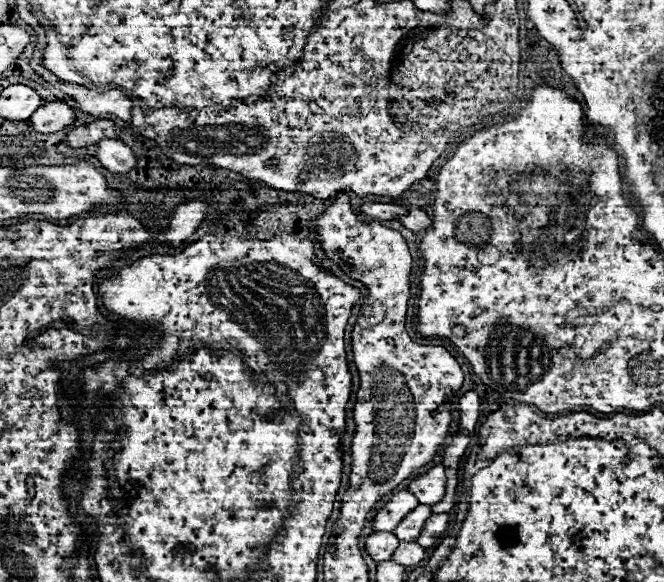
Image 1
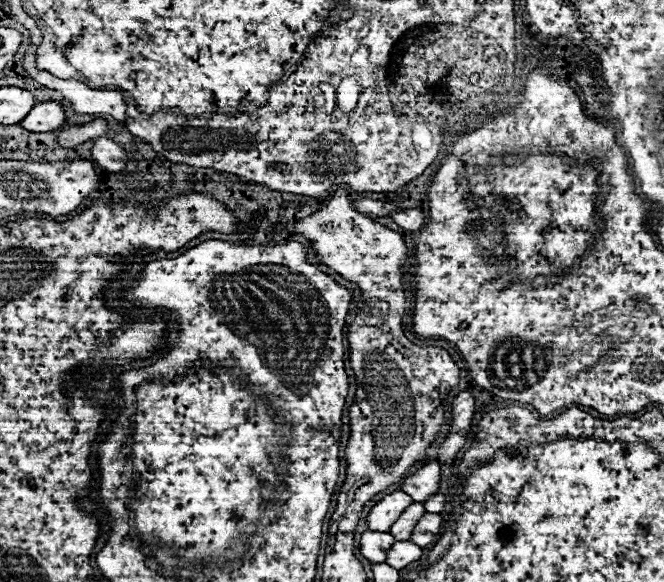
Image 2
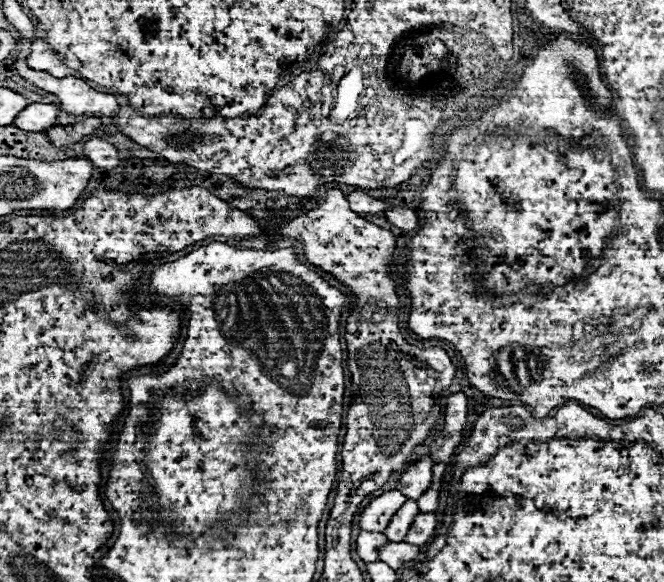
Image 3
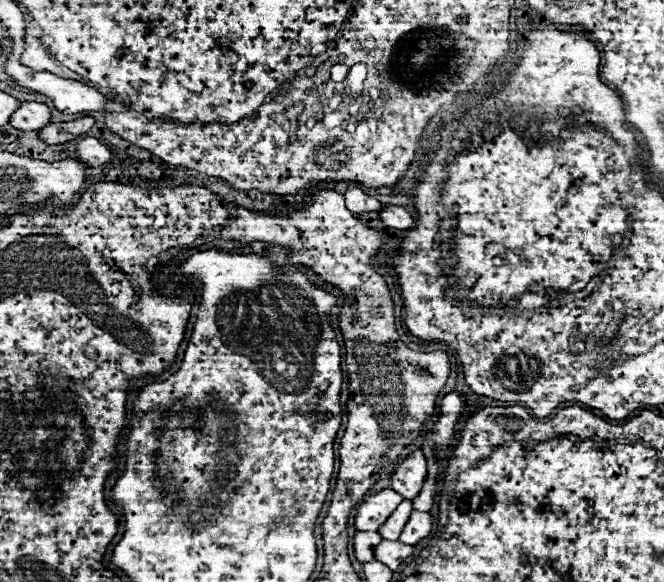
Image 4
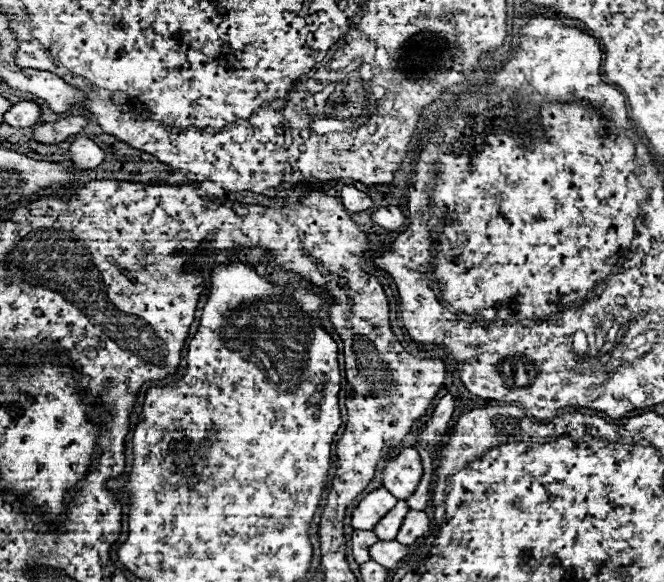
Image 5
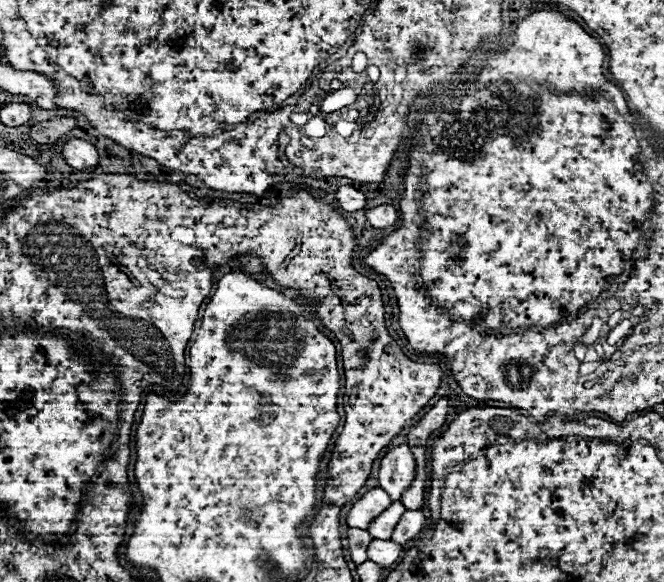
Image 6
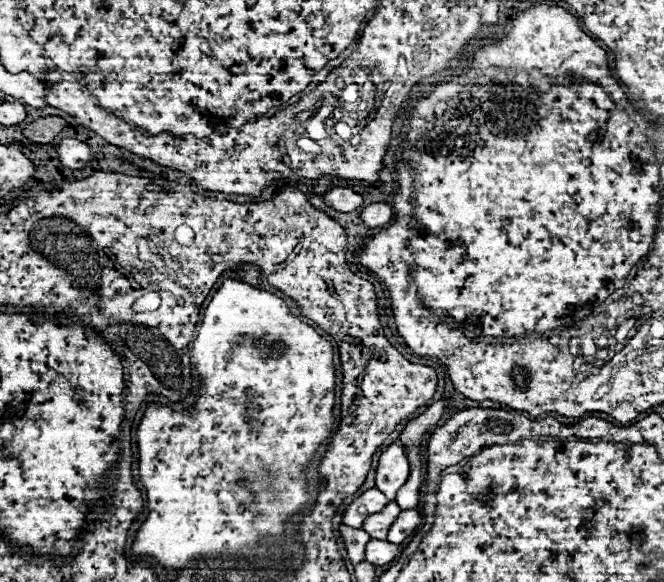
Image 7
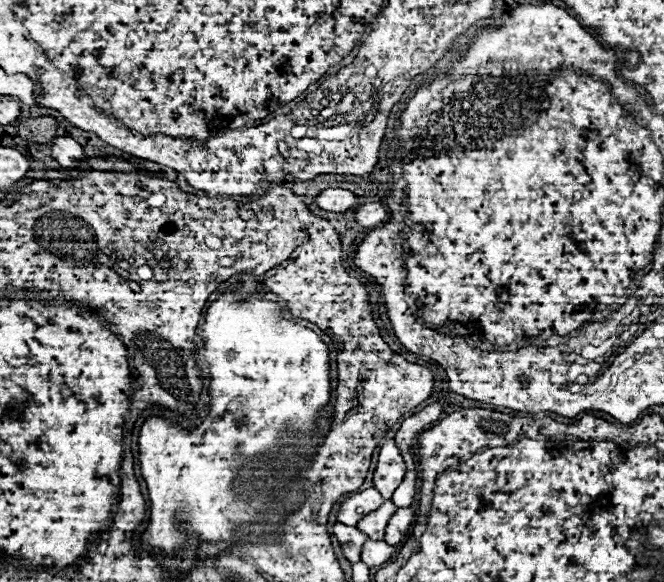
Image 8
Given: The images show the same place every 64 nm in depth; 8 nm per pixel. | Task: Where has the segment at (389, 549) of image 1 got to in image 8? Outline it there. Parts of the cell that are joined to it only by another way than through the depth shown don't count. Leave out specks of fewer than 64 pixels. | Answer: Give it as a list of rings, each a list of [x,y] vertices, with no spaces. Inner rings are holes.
[[[340,522],[334,524],[334,534],[344,550],[344,556],[356,564],[358,562],[358,556],[362,554],[362,544],[368,540],[368,536],[364,532],[360,532],[358,528],[350,528],[350,526],[344,526]]]

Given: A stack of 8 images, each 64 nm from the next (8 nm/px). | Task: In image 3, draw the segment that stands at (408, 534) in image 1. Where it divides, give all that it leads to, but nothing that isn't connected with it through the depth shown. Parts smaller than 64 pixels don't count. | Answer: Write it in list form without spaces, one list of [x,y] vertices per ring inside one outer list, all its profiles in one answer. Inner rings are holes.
[[[408,500],[406,506],[400,508],[400,512],[394,516],[392,524],[388,524],[388,528],[384,530],[384,534],[388,536],[388,540],[404,540],[404,536],[408,534],[410,522],[414,522],[414,516],[418,516],[418,504]]]

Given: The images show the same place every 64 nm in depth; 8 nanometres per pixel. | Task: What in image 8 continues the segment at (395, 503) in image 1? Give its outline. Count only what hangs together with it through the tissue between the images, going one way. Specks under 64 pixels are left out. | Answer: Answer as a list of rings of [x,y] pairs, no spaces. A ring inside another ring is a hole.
[[[368,488],[364,492],[358,492],[352,498],[342,502],[338,522],[346,524],[346,526],[356,526],[366,514],[378,510],[382,506],[382,502],[384,502],[384,498],[380,496],[380,492],[376,488]]]

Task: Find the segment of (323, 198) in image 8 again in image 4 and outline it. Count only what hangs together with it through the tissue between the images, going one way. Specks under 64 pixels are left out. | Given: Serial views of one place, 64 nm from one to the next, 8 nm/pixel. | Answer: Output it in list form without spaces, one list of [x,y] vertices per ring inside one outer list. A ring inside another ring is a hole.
[[[354,186],[348,188],[348,190],[344,192],[344,198],[346,198],[346,206],[348,206],[348,210],[352,210],[354,214],[380,212],[380,210],[384,208],[376,198],[364,194],[360,188],[354,188]]]

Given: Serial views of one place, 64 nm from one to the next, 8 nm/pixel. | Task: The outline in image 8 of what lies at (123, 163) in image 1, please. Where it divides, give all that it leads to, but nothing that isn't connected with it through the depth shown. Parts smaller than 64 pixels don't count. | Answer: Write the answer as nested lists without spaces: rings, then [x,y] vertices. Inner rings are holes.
[[[60,136],[54,140],[52,156],[62,168],[74,168],[78,162],[82,162],[86,158],[84,148],[70,136]]]

